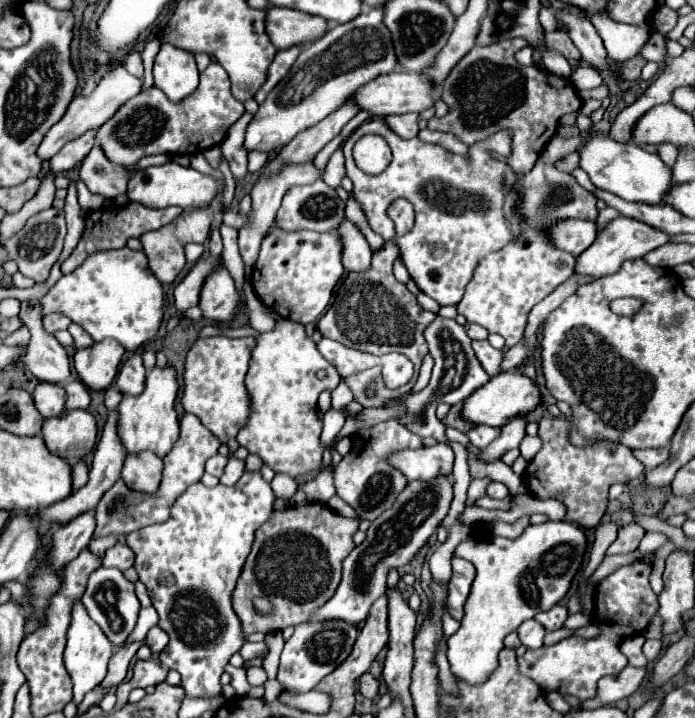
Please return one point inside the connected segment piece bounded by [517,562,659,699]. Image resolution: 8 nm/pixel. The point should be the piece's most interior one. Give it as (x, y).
(573, 666)

